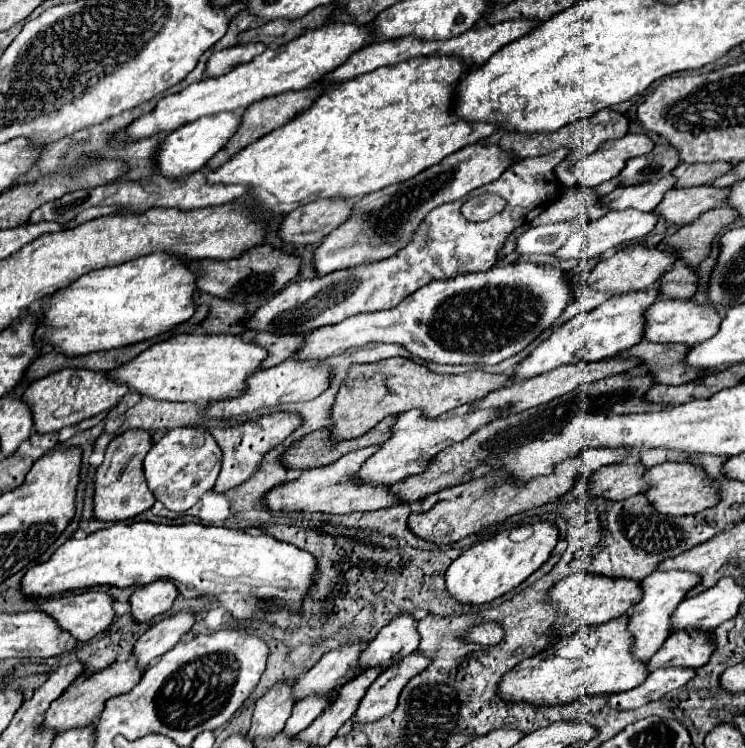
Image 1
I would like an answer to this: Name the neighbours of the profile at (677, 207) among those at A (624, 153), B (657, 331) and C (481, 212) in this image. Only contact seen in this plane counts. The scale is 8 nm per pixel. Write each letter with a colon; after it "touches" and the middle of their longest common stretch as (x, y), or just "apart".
A: apart
B: apart
C: apart

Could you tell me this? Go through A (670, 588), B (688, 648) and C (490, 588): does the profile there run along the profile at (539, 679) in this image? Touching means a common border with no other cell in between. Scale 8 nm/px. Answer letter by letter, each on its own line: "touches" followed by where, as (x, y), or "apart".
A: touches (631, 642)
B: touches (646, 668)
C: apart

